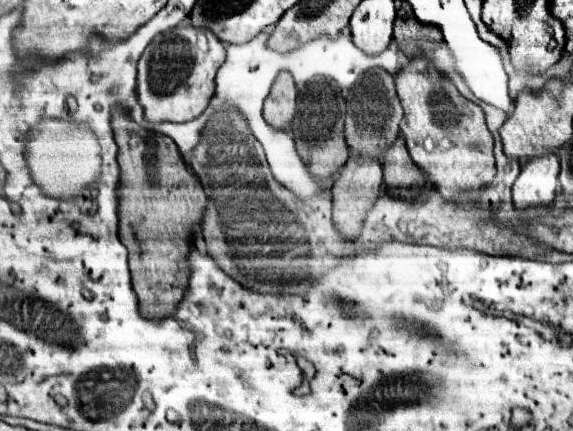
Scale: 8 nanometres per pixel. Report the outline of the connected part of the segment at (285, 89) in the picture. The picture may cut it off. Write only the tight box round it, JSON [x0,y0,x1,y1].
[263,73,297,129]

